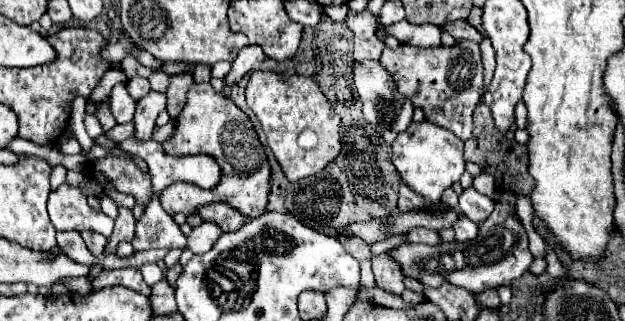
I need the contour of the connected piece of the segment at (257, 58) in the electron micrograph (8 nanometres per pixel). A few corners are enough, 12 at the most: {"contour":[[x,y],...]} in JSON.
{"contour":[[258,44],[242,48],[226,76],[230,84],[240,82],[266,56]]}

